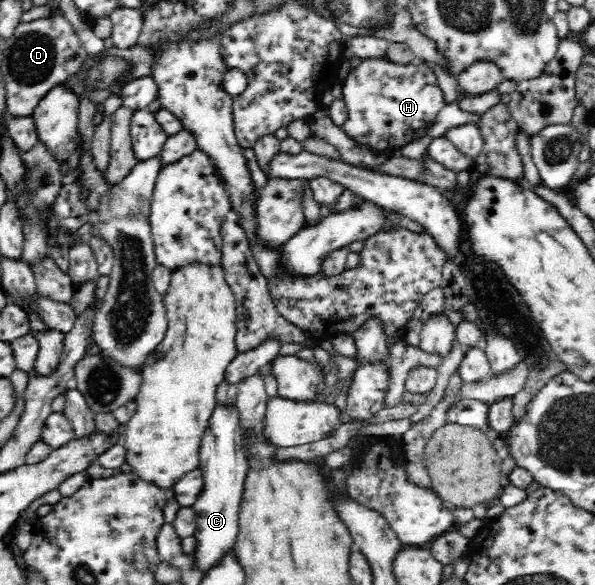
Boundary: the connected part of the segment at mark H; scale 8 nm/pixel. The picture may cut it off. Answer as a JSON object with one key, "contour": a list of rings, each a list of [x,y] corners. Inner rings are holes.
{"contour":[[[390,59],[362,60],[357,68],[352,69],[342,84],[343,101],[348,107],[348,121],[344,133],[352,138],[362,149],[372,149],[390,153],[414,140],[414,134],[427,127],[445,107],[442,90],[438,87],[437,75],[426,63],[394,63]]]}

